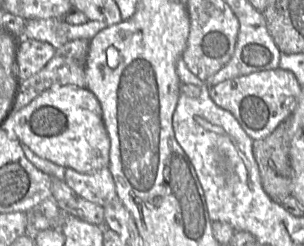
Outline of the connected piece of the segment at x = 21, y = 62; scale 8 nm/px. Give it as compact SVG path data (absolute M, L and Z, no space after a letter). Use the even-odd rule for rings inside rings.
M23 39L18 47L18 70L23 80L38 73L54 56L55 48L49 43Z

